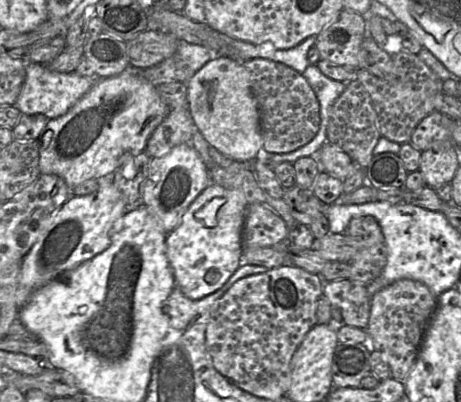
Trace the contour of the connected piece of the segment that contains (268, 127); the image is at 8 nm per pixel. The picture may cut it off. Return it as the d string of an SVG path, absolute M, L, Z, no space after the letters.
M266 58L241 63L251 74L251 89L258 102L263 154L289 153L309 143L320 126L320 106L305 77L281 62Z

